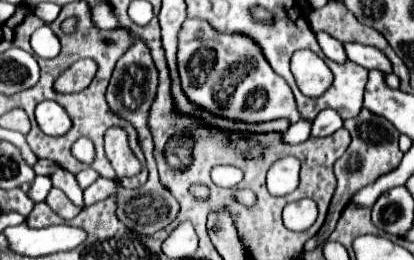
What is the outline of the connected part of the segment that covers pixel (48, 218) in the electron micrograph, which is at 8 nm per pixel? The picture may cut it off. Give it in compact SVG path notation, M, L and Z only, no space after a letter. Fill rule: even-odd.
M36 203L32 215L30 215L26 221L28 221L30 227L40 229L40 227L48 227L48 225L58 225L60 219L62 219L62 217L56 215L46 203Z

